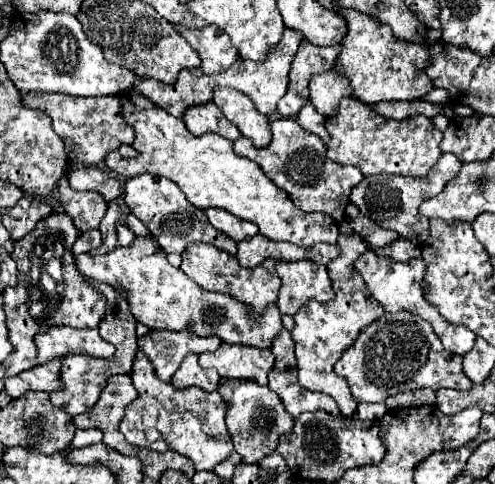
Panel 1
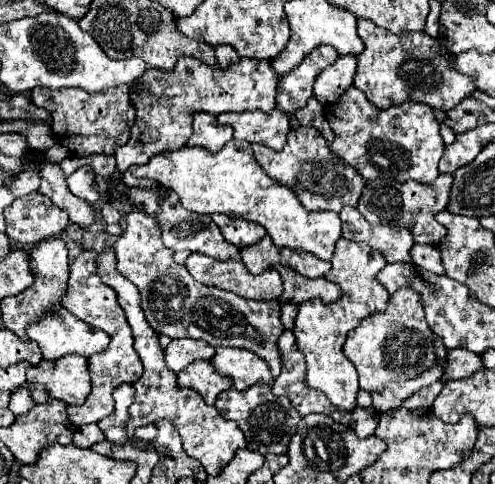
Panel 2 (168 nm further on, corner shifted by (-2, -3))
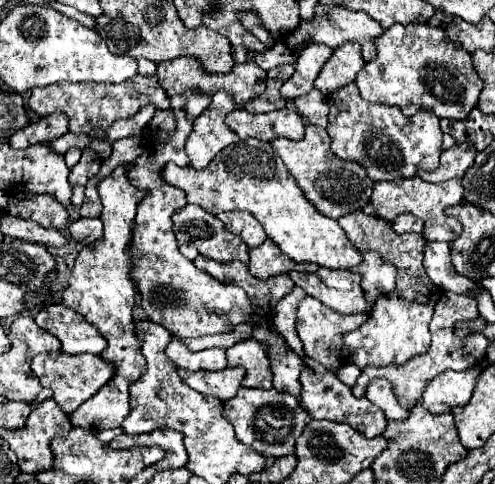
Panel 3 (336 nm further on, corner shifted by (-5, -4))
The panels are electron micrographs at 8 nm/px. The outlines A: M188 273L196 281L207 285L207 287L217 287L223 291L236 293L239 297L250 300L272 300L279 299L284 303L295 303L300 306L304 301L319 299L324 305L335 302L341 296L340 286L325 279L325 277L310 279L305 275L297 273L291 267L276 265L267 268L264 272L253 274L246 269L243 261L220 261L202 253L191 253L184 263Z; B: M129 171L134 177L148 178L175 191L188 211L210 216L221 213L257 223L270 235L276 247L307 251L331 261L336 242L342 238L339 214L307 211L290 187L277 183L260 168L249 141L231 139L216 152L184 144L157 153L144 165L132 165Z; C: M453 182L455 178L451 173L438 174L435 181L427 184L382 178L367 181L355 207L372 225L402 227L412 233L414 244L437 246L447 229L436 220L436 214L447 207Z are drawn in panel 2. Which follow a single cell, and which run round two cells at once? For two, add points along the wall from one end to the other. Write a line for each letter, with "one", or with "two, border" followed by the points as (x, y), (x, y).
A: two, border (272, 268), (277, 272), (282, 281), (282, 290), (279, 298)
B: one
C: one

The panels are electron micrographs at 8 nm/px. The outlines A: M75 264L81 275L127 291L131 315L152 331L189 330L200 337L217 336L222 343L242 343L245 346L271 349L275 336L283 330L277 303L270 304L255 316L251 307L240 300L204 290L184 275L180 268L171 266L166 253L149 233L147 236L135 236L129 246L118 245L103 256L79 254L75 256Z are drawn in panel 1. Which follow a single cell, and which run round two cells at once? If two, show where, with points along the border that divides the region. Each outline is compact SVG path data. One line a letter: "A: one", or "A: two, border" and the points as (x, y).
A: one

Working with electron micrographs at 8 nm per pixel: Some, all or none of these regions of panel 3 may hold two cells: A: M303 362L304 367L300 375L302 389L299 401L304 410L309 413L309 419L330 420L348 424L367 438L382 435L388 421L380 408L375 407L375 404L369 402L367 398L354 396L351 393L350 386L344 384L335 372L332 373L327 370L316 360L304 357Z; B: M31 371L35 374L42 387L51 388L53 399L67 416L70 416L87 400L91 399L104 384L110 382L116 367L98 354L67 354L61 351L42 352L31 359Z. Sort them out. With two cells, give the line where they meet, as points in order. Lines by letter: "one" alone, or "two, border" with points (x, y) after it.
A: one
B: one

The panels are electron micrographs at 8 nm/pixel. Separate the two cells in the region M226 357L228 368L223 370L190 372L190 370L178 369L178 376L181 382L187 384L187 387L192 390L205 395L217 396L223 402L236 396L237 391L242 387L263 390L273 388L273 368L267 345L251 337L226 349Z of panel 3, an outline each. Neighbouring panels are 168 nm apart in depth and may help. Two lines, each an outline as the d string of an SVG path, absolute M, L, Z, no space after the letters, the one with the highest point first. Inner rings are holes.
M248 338L226 349L228 367L241 367L246 370L242 380L244 388L273 388L273 368L267 345L256 338Z
M228 367L219 371L190 372L190 370L178 369L181 382L187 387L201 394L217 396L223 402L236 396L242 388L242 380L246 376L246 370L241 367Z

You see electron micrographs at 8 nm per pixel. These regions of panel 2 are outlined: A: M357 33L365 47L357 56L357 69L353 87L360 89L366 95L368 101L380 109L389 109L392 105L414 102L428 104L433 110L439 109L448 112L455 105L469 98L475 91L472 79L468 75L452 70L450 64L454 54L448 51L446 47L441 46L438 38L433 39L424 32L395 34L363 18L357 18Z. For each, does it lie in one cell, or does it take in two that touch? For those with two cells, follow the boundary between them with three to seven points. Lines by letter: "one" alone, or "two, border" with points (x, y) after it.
A: one

